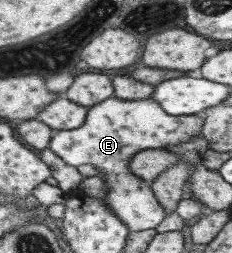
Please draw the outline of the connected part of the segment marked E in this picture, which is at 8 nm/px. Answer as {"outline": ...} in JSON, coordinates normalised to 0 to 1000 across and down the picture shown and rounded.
{"outline":[[[483,379],[388,419],[349,498],[306,514],[250,514],[224,526],[203,585],[263,625],[293,656],[392,648],[448,684],[440,696],[461,767],[435,787],[453,810],[539,881],[556,917],[668,901],[703,862],[711,826],[655,763],[647,719],[608,711],[547,676],[556,621],[616,589],[703,589],[746,565],[823,557],[823,542],[866,530],[875,474],[862,455],[737,458],[711,451],[677,403],[625,395],[513,395]]]}

